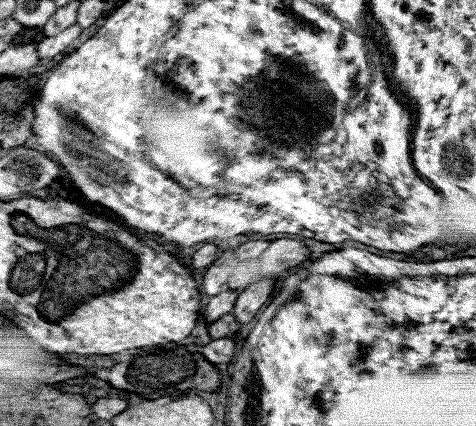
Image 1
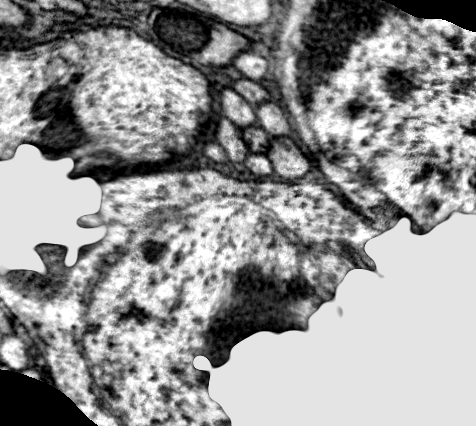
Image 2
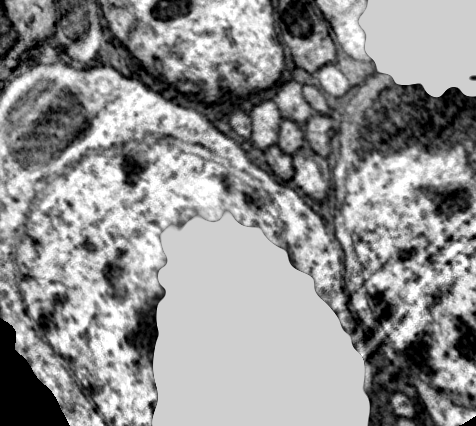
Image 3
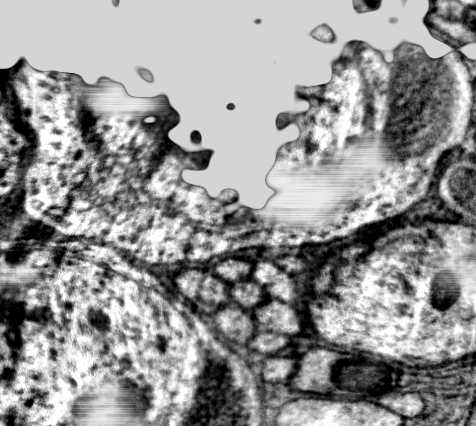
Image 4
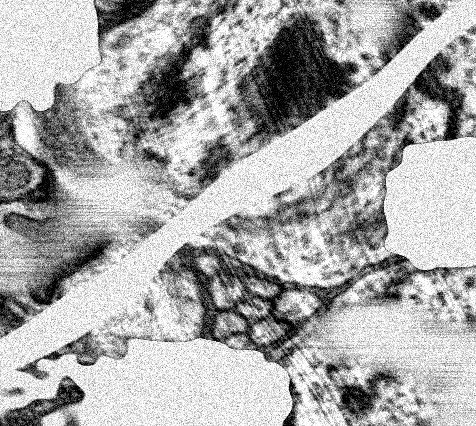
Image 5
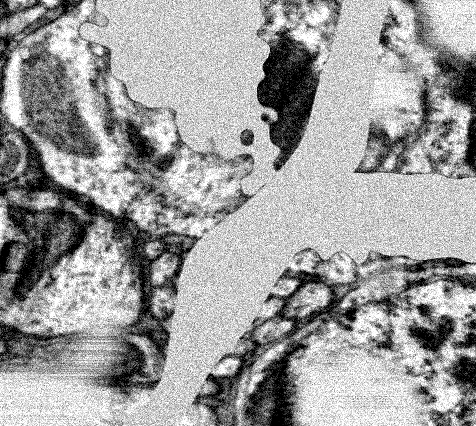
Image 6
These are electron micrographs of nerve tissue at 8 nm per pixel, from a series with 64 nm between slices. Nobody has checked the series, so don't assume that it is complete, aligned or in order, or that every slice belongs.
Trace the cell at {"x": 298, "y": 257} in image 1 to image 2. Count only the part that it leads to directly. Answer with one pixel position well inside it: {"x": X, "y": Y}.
{"x": 287, "y": 161}

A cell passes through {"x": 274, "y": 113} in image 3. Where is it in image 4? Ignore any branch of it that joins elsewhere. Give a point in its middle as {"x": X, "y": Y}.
{"x": 276, "y": 284}

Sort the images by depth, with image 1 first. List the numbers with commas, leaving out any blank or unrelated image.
1, 5, 6, 2, 4, 3

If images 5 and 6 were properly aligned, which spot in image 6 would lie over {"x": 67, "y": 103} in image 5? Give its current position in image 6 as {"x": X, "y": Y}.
{"x": 59, "y": 76}

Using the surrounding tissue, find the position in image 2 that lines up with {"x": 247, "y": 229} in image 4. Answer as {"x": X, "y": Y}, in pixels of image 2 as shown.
{"x": 235, "y": 194}

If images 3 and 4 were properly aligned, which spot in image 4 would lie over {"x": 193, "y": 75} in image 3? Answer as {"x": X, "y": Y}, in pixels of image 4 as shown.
{"x": 373, "y": 266}

